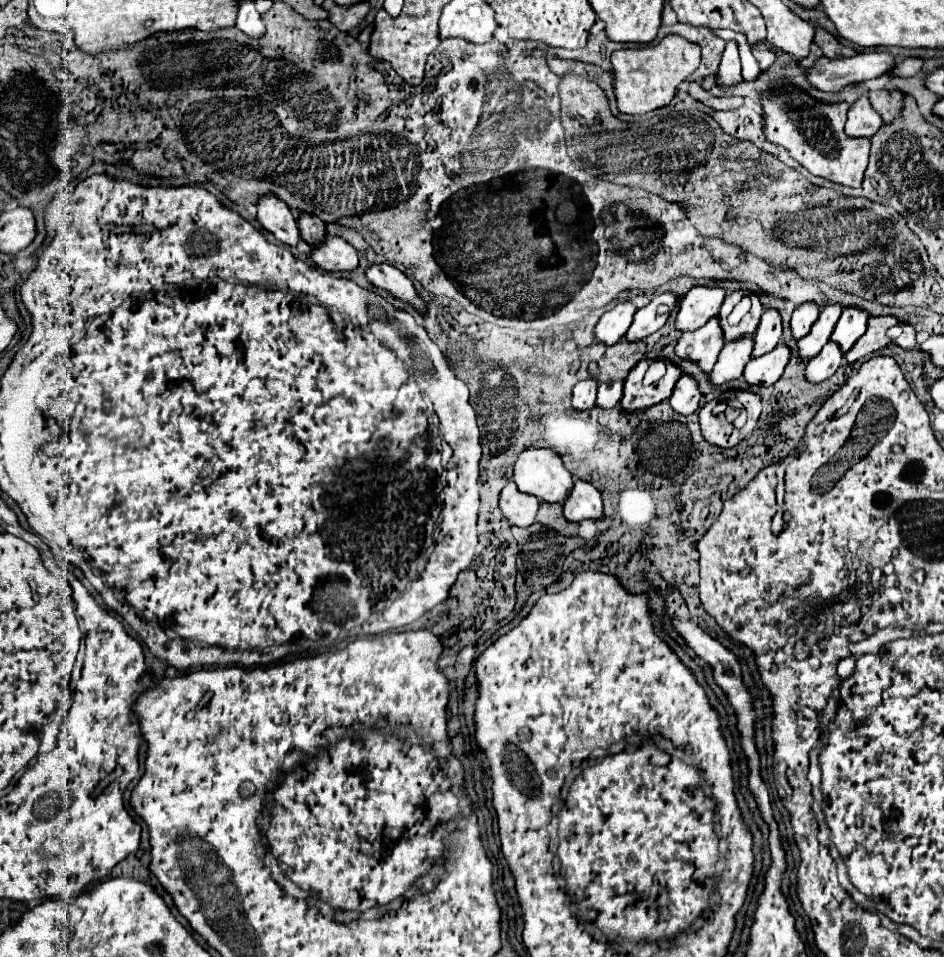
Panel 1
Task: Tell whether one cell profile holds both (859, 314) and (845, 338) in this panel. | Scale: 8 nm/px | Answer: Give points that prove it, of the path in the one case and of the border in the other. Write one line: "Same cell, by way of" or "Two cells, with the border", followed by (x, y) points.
Same cell, by way of (853, 327)

